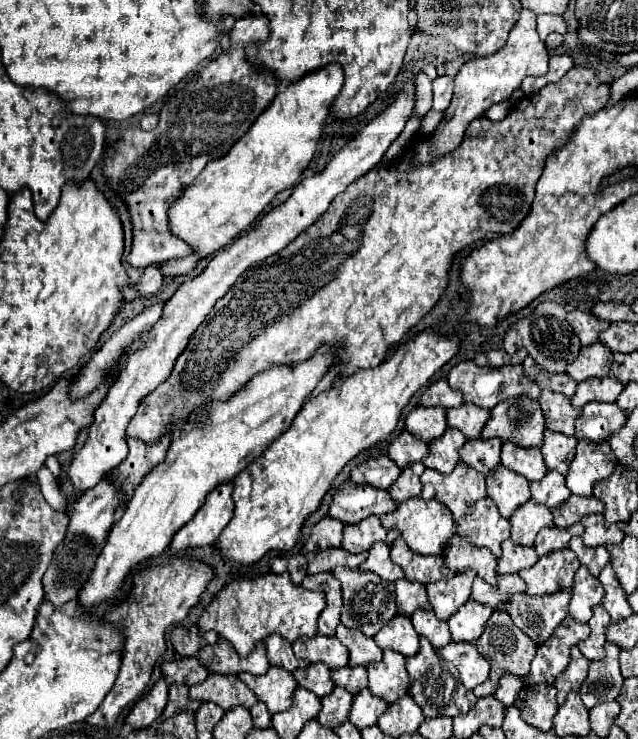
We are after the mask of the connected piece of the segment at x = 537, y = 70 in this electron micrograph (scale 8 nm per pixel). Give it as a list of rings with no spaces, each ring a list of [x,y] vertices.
[[[525,10],[521,12],[519,22],[513,26],[501,50],[497,50],[495,54],[483,56],[483,58],[471,58],[463,64],[463,68],[455,76],[455,94],[453,94],[449,108],[445,110],[445,118],[431,138],[421,140],[417,144],[415,162],[431,162],[433,158],[455,150],[461,144],[463,132],[471,120],[485,114],[489,106],[509,100],[509,96],[521,86],[525,76],[545,76],[547,62],[549,62],[549,52],[537,34],[537,16]]]

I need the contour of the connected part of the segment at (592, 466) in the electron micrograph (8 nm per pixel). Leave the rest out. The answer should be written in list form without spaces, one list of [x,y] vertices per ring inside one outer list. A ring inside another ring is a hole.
[[[577,442],[577,454],[569,466],[567,488],[577,496],[591,496],[595,482],[607,478],[617,466],[607,442]]]

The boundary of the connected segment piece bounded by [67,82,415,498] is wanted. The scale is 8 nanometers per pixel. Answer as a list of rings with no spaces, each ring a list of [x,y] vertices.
[[[407,82],[393,104],[389,104],[381,114],[377,114],[369,124],[365,124],[359,134],[347,142],[347,146],[335,154],[335,158],[325,166],[323,172],[303,178],[289,200],[281,206],[271,208],[255,228],[241,234],[229,248],[223,248],[201,272],[197,278],[181,284],[181,288],[173,294],[173,298],[163,306],[163,316],[159,322],[151,328],[151,332],[141,340],[141,344],[127,356],[123,372],[115,378],[111,384],[111,390],[107,392],[107,398],[95,412],[95,422],[89,428],[87,442],[73,452],[67,476],[73,484],[73,496],[83,496],[89,488],[97,486],[105,476],[111,474],[115,466],[119,466],[127,458],[127,440],[125,440],[125,428],[129,420],[135,416],[139,402],[155,390],[169,374],[171,366],[175,366],[175,358],[185,350],[191,334],[199,328],[203,318],[209,314],[209,310],[215,306],[215,302],[225,296],[225,292],[235,284],[235,280],[253,264],[263,262],[271,254],[277,254],[283,250],[299,232],[307,230],[331,204],[331,200],[341,194],[355,178],[361,174],[367,174],[375,164],[383,160],[383,154],[391,146],[391,142],[403,132],[405,122],[411,118],[415,108],[415,82]]]

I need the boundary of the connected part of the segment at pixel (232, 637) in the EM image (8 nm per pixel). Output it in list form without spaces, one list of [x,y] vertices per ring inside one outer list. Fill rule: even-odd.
[[[287,572],[283,574],[265,574],[253,580],[233,580],[231,584],[227,584],[225,588],[221,588],[211,604],[203,610],[203,614],[199,616],[199,630],[207,632],[207,630],[215,630],[219,632],[225,640],[229,640],[235,650],[241,656],[247,656],[251,652],[251,648],[255,646],[255,642],[271,636],[271,634],[281,634],[285,640],[295,642],[297,638],[311,638],[317,634],[317,618],[323,612],[325,606],[325,598],[323,592],[319,590],[307,590],[303,586],[295,586],[289,578]]]

